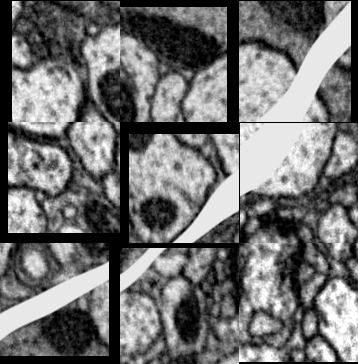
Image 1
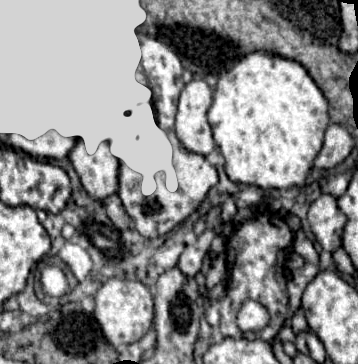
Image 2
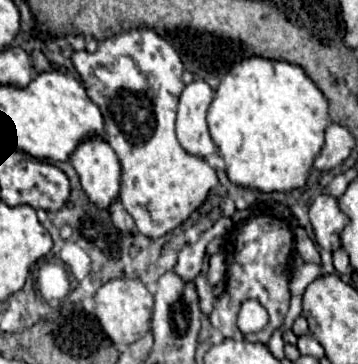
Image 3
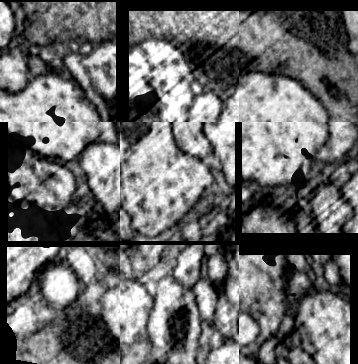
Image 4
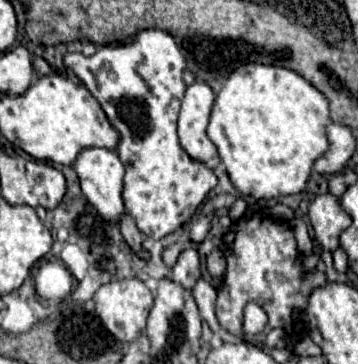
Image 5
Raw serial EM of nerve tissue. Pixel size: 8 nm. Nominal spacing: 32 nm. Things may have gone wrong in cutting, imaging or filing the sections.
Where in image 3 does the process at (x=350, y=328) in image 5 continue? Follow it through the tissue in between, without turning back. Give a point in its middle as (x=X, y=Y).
(x=340, y=319)

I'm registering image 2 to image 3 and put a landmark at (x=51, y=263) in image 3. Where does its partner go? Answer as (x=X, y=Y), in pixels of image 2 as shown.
(x=51, y=263)

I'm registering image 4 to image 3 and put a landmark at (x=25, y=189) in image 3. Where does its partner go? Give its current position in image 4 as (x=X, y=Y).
(x=32, y=187)

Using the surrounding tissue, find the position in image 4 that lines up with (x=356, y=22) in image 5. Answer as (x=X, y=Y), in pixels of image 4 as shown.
(x=356, y=32)

